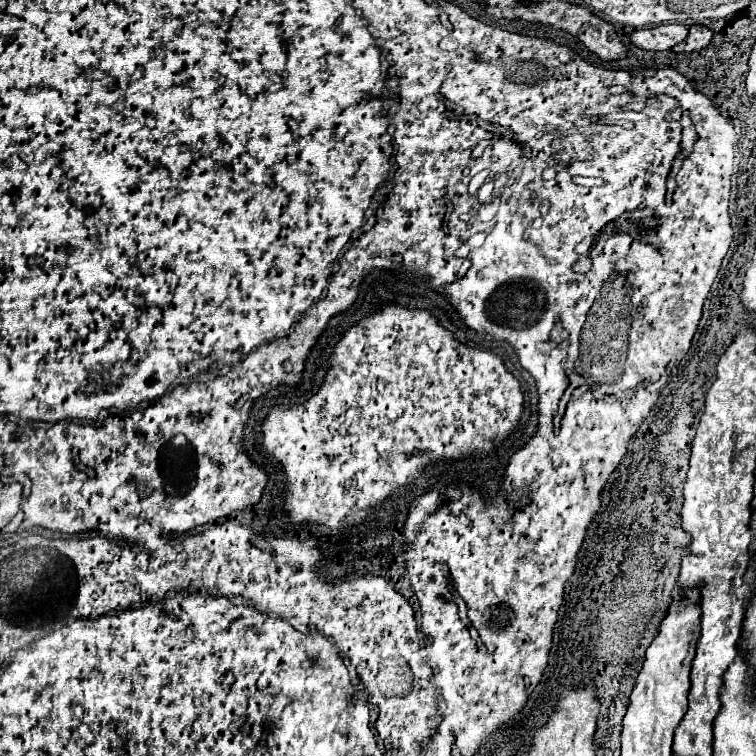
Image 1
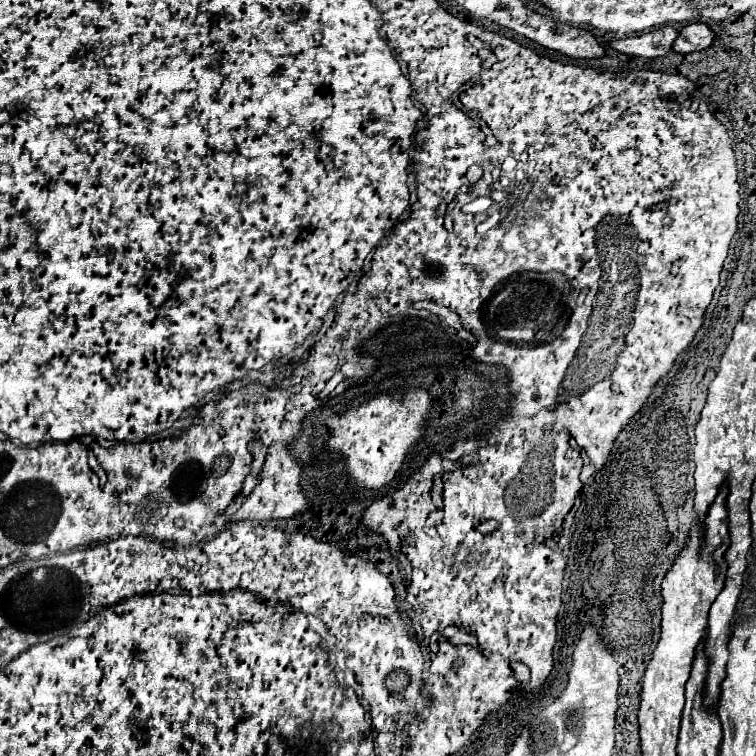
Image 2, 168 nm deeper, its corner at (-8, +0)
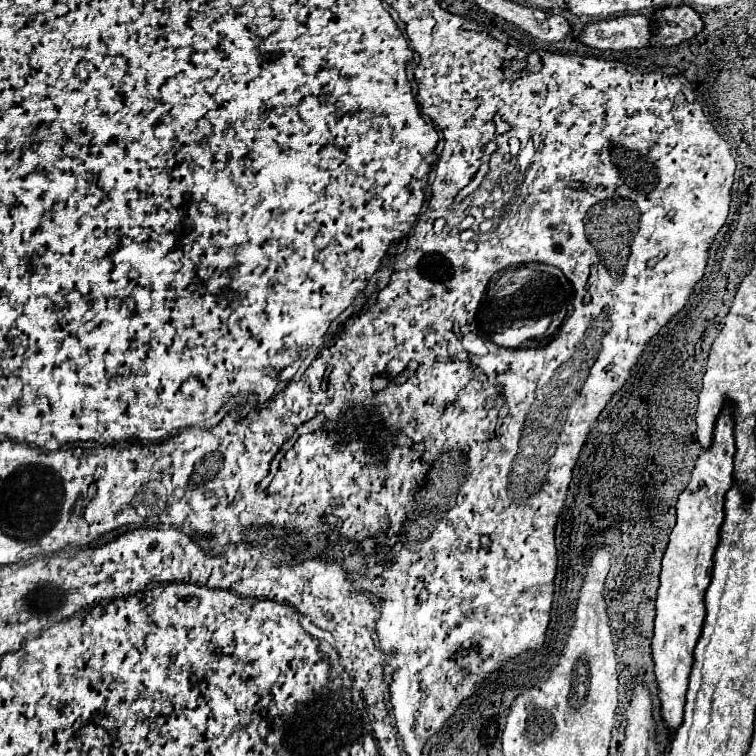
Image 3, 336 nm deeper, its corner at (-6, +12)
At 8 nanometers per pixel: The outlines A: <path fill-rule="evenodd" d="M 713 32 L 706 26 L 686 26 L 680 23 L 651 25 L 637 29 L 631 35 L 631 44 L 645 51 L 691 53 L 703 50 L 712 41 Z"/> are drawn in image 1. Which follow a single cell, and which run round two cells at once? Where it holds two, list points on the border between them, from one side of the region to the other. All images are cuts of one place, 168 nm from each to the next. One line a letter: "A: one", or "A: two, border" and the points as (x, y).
A: two, border (689, 27), (687, 34), (681, 42), (670, 49)

